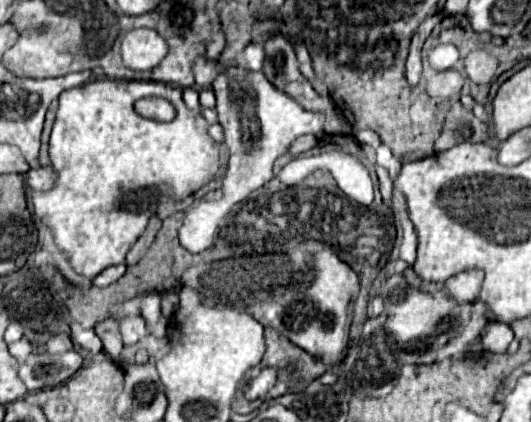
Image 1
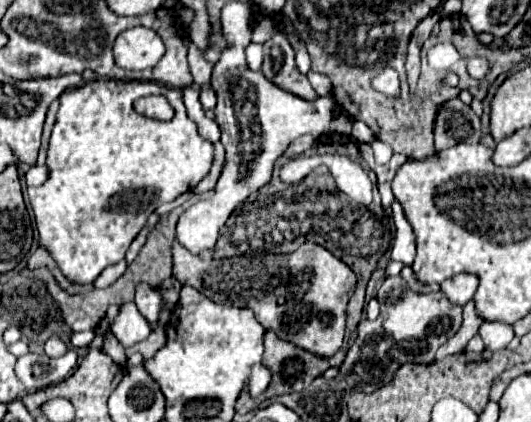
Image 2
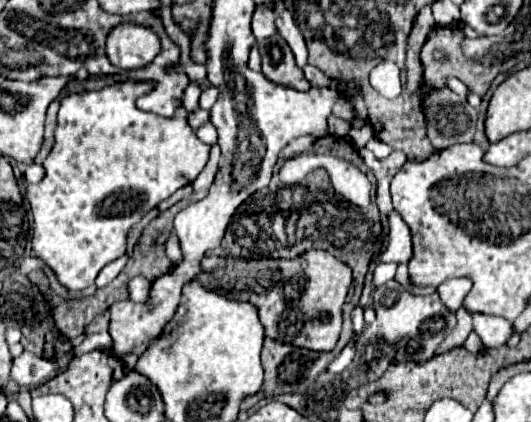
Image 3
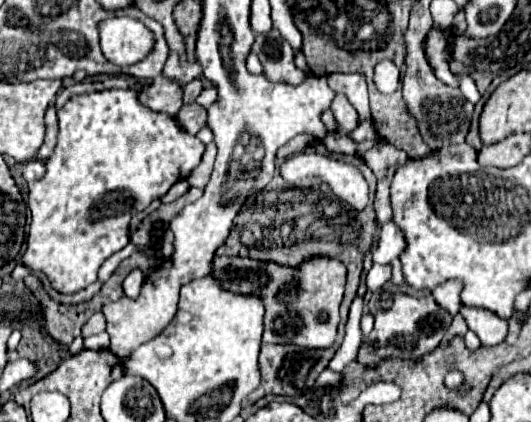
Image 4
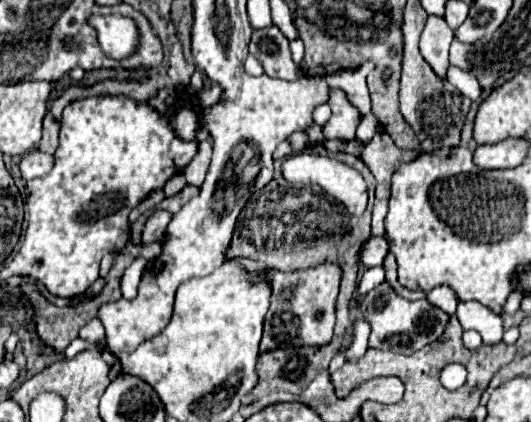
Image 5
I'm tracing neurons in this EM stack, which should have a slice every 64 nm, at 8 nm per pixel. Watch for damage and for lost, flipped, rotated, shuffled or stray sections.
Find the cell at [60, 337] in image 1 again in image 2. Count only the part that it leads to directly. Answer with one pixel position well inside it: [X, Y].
[54, 347]

